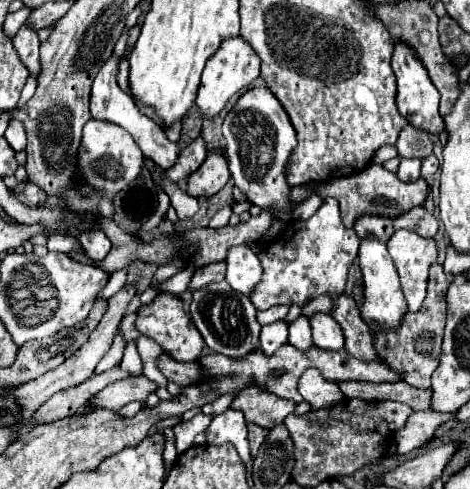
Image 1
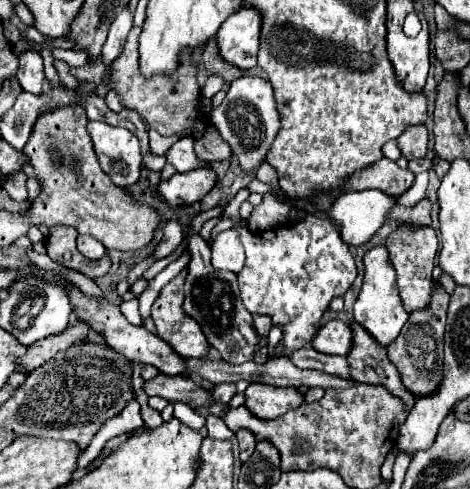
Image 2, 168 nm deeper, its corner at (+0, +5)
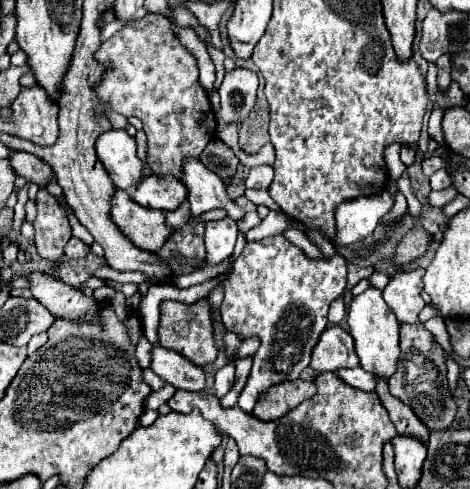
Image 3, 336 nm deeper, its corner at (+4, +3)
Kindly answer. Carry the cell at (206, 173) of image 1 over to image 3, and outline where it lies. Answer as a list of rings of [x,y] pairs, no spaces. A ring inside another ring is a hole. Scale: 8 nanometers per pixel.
[[[151,174],[137,186],[131,198],[145,208],[175,210],[187,198],[187,188],[175,176]]]

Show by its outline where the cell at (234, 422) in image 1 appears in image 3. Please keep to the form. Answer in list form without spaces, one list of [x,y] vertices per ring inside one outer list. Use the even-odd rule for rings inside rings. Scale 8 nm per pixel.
[[[269,236],[245,244],[241,256],[233,262],[231,278],[223,284],[225,296],[221,304],[221,318],[229,332],[243,340],[257,336],[261,342],[253,356],[247,384],[239,396],[239,408],[243,412],[253,414],[259,396],[265,394],[269,386],[297,380],[309,366],[311,350],[327,328],[329,304],[343,294],[345,284],[347,268],[343,256],[311,260],[283,236]]]

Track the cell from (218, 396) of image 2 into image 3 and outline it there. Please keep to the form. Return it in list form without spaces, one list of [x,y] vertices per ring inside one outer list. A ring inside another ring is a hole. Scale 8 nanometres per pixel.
[[[227,362],[215,376],[215,396],[223,398],[223,394],[227,394],[227,390],[231,390],[235,380],[235,362]]]

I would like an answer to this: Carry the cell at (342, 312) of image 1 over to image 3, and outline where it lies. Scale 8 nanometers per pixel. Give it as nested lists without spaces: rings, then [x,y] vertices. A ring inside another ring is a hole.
[[[375,378],[375,380],[379,382],[377,394],[379,394],[383,406],[387,408],[389,418],[391,418],[391,422],[397,428],[397,434],[411,436],[411,438],[417,438],[419,442],[427,444],[429,442],[429,430],[427,430],[427,426],[423,426],[419,422],[419,418],[415,418],[415,412],[409,406],[403,406],[403,402],[399,402],[397,398],[391,398],[391,394],[387,390],[387,380],[381,380],[381,378]]]

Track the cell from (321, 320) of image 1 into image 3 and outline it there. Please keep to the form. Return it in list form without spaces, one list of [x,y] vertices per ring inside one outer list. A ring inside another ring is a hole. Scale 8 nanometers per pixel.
[[[329,326],[319,338],[319,346],[315,346],[311,356],[311,368],[315,372],[337,372],[341,368],[359,366],[359,358],[353,350],[351,334],[341,326]]]

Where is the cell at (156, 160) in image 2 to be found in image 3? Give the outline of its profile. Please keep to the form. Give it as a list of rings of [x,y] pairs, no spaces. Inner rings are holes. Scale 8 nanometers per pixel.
[[[142,129],[137,131],[135,140],[137,144],[137,155],[139,159],[146,165],[147,137]]]

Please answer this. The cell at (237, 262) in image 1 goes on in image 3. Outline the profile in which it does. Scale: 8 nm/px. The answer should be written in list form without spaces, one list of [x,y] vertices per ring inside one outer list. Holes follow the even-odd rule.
[[[231,218],[213,220],[205,224],[205,248],[207,264],[219,264],[233,254],[239,228]]]

